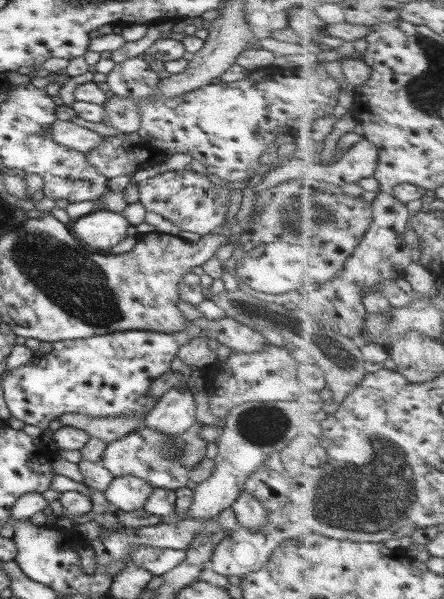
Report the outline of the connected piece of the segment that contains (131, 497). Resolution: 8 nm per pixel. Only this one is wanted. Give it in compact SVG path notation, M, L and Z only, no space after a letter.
M124 475L114 477L103 491L106 501L120 511L143 509L144 502L152 493L153 487L137 477Z

